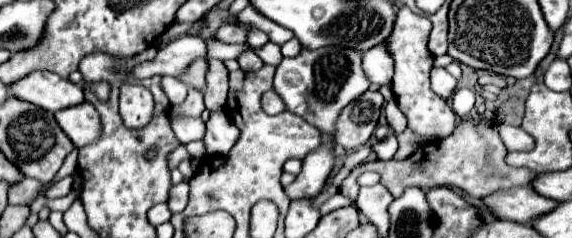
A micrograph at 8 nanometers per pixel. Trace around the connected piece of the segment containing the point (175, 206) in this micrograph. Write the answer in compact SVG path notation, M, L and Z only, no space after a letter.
M177 184L171 188L171 194L169 194L169 210L175 214L175 212L181 212L189 202L189 184Z

